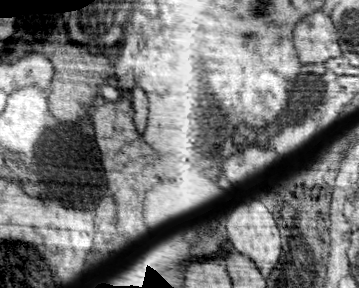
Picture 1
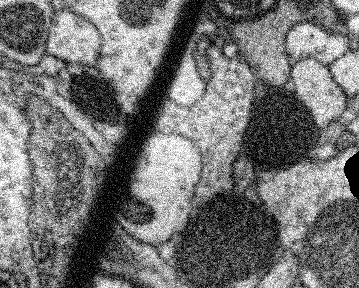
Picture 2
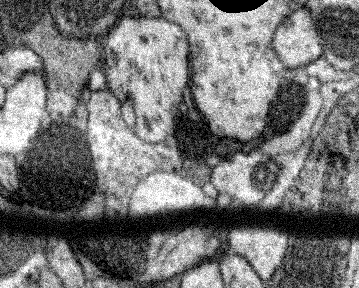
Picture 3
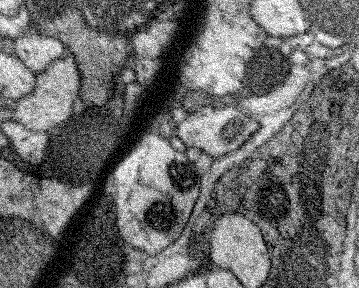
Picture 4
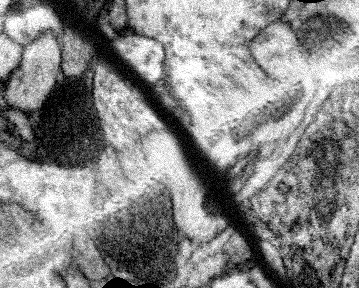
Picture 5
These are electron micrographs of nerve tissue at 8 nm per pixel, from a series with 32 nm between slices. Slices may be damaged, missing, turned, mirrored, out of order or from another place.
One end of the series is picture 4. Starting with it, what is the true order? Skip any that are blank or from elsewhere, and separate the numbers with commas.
4, 3, 5, 1, 2

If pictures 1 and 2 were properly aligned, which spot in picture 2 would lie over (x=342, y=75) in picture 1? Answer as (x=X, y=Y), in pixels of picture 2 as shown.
(x=50, y=73)

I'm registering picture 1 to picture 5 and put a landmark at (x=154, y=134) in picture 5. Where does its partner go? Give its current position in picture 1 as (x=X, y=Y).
(x=163, y=184)

